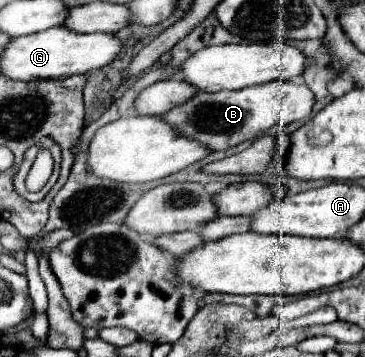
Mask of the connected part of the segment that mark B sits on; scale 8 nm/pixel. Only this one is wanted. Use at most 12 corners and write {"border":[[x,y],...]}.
{"border":[[304,83],[204,93],[164,119],[212,151],[310,115]]}

